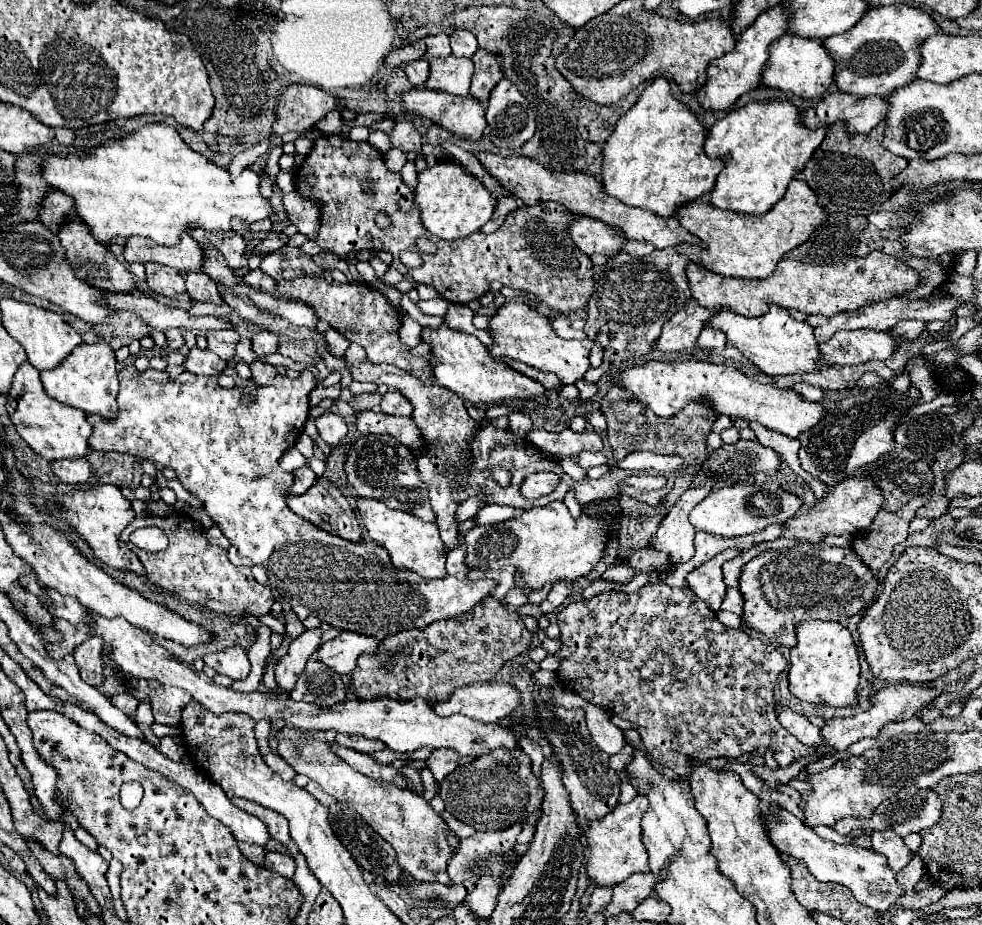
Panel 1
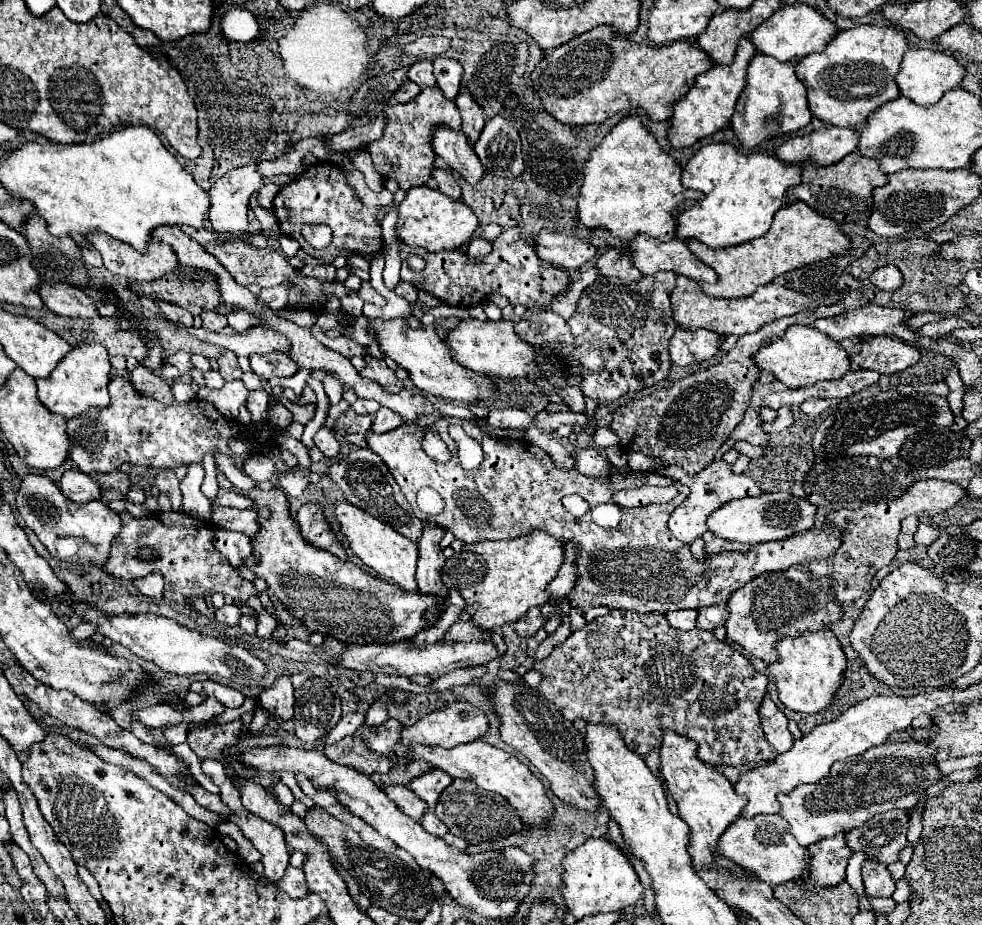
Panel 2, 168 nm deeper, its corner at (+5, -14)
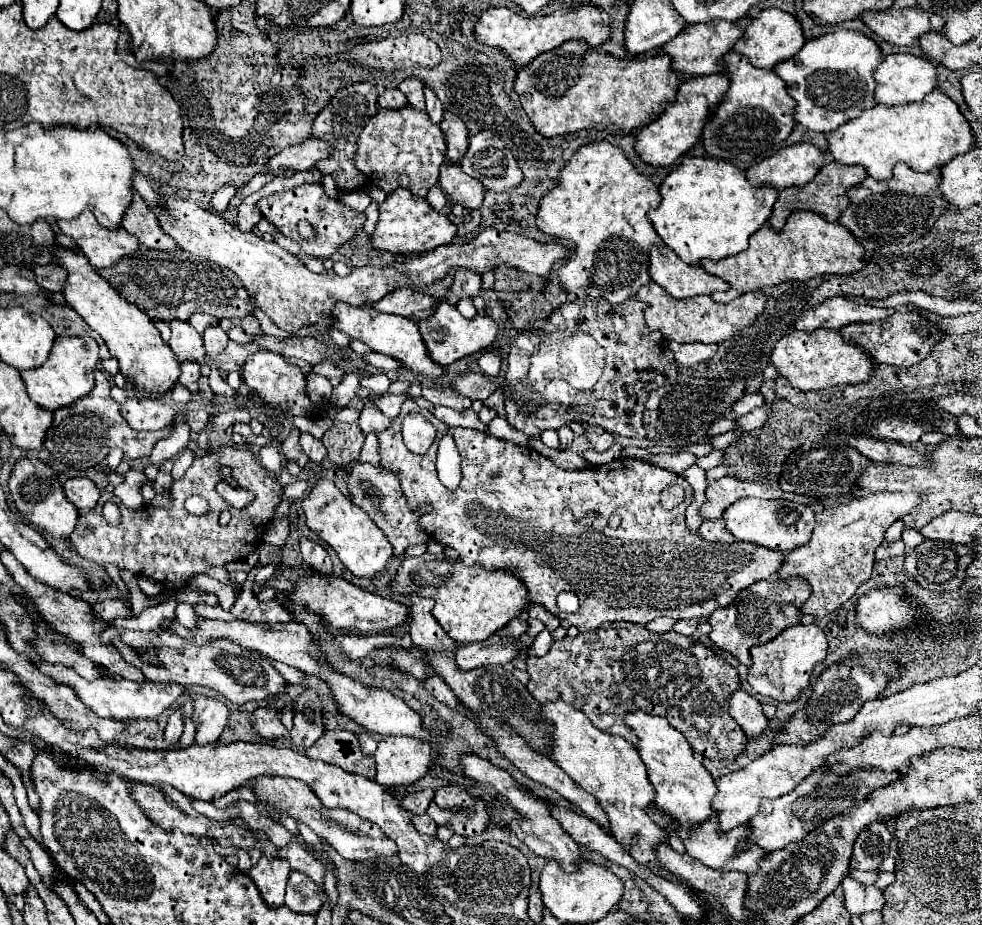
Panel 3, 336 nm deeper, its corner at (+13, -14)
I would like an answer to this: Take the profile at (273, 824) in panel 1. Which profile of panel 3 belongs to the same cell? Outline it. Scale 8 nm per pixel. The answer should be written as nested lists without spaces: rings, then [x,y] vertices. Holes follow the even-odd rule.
[[[265,857],[259,859],[255,867],[251,867],[249,877],[257,885],[261,899],[269,907],[283,907],[285,883],[289,879],[289,863],[283,859],[269,861]]]

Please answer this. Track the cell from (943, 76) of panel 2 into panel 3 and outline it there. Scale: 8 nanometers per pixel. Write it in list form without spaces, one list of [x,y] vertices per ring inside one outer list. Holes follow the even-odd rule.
[[[899,53],[887,55],[875,69],[875,101],[881,105],[905,105],[905,103],[919,103],[927,93],[931,93],[937,85],[937,69],[931,61]]]

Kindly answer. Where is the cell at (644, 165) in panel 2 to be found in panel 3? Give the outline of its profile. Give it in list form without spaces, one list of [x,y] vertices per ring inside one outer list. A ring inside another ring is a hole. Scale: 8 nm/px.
[[[605,141],[583,145],[569,163],[561,169],[557,187],[541,197],[537,209],[537,229],[549,237],[571,243],[569,259],[559,267],[559,281],[567,293],[573,293],[577,299],[605,299],[609,303],[621,303],[633,297],[641,285],[649,283],[649,249],[663,245],[661,237],[647,219],[647,209],[661,203],[659,189],[651,183],[649,177],[639,175],[625,153]]]

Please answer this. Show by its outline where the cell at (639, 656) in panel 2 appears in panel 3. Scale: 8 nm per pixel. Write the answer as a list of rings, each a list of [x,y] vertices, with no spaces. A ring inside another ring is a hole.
[[[603,623],[597,631],[585,631],[575,639],[565,637],[561,641],[555,641],[551,651],[543,657],[529,657],[527,671],[531,675],[527,689],[539,703],[559,699],[569,701],[573,707],[581,709],[601,731],[621,735],[631,745],[637,743],[637,735],[633,729],[625,727],[625,715],[641,709],[649,715],[669,719],[669,723],[685,735],[693,751],[707,759],[733,761],[747,747],[745,733],[729,717],[729,699],[739,687],[737,669],[715,651],[699,643],[695,637],[677,635],[675,631],[657,635],[645,627],[637,627],[635,623]]]

